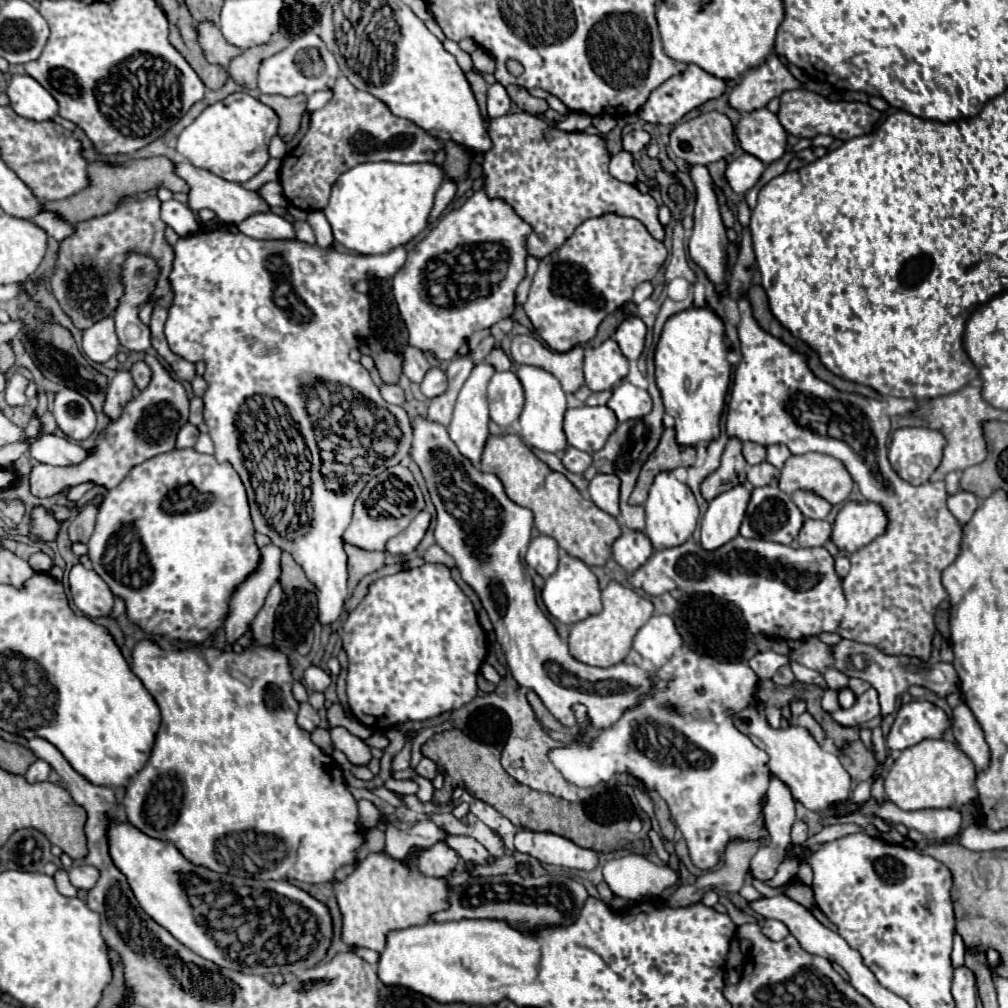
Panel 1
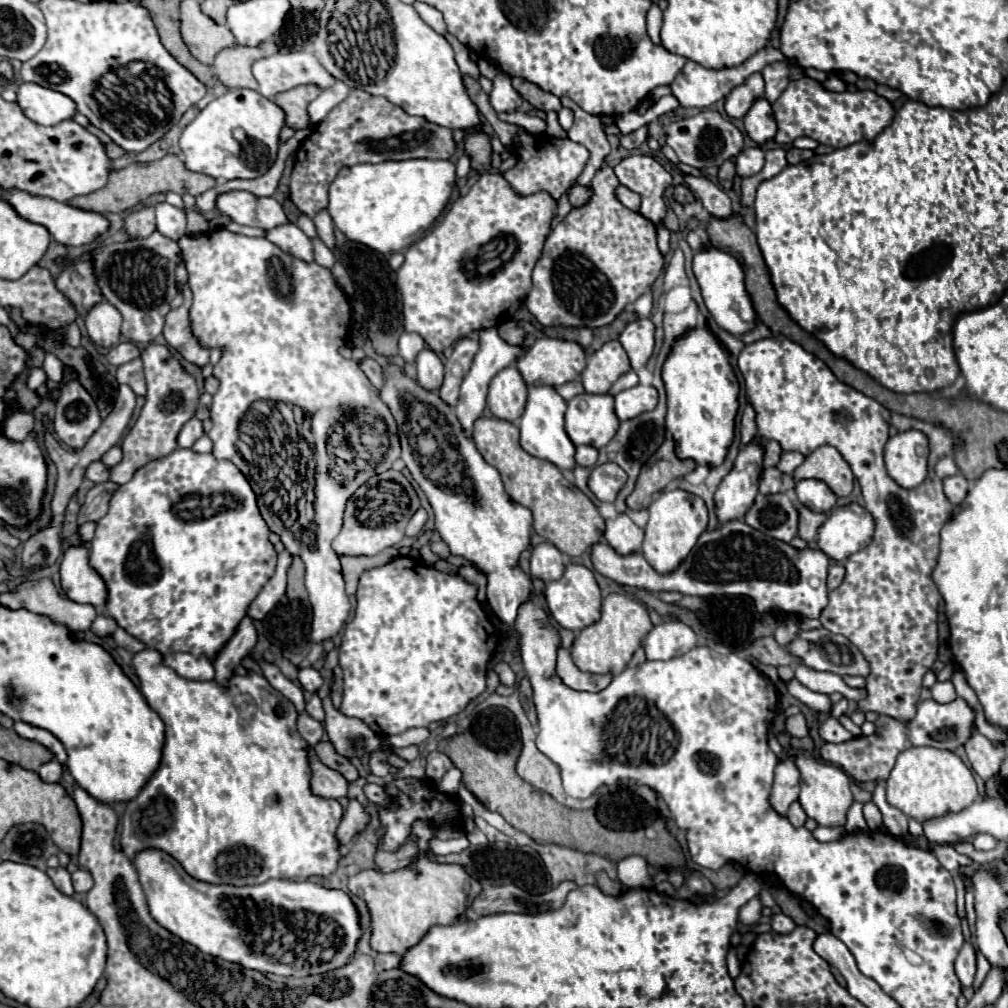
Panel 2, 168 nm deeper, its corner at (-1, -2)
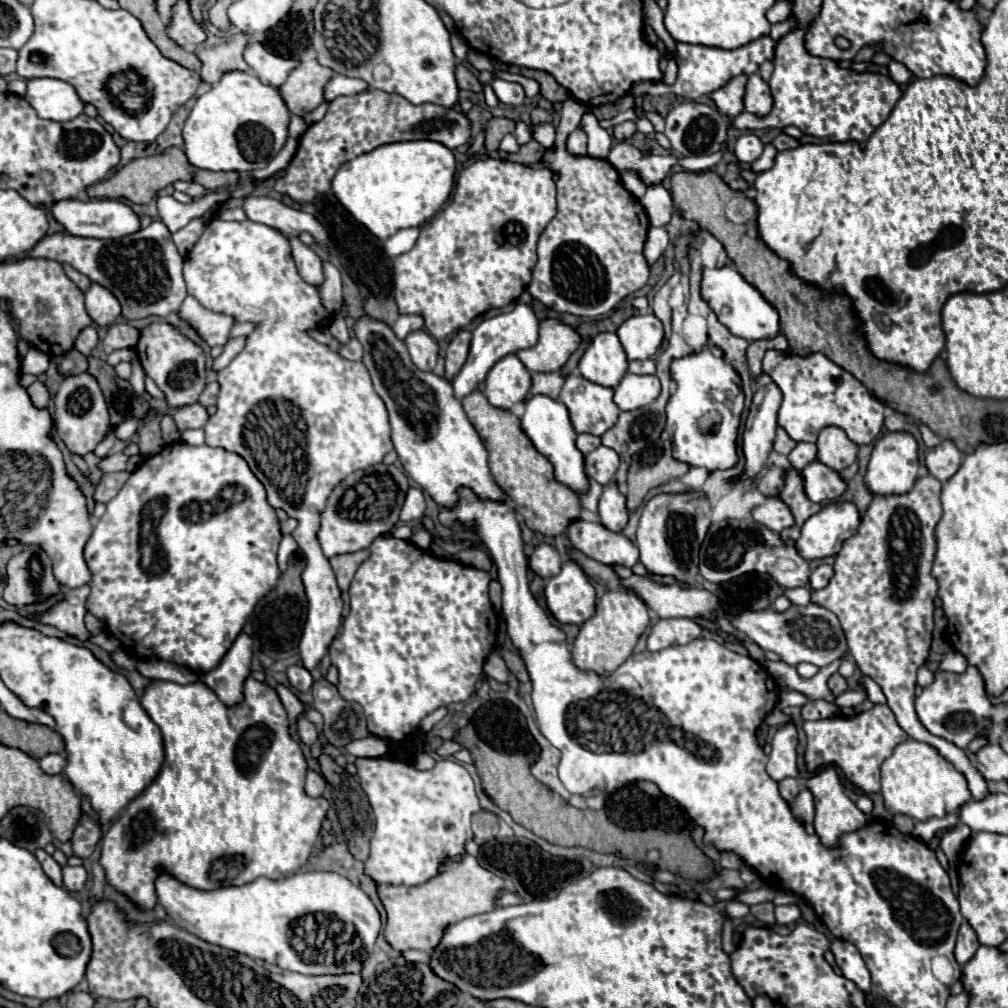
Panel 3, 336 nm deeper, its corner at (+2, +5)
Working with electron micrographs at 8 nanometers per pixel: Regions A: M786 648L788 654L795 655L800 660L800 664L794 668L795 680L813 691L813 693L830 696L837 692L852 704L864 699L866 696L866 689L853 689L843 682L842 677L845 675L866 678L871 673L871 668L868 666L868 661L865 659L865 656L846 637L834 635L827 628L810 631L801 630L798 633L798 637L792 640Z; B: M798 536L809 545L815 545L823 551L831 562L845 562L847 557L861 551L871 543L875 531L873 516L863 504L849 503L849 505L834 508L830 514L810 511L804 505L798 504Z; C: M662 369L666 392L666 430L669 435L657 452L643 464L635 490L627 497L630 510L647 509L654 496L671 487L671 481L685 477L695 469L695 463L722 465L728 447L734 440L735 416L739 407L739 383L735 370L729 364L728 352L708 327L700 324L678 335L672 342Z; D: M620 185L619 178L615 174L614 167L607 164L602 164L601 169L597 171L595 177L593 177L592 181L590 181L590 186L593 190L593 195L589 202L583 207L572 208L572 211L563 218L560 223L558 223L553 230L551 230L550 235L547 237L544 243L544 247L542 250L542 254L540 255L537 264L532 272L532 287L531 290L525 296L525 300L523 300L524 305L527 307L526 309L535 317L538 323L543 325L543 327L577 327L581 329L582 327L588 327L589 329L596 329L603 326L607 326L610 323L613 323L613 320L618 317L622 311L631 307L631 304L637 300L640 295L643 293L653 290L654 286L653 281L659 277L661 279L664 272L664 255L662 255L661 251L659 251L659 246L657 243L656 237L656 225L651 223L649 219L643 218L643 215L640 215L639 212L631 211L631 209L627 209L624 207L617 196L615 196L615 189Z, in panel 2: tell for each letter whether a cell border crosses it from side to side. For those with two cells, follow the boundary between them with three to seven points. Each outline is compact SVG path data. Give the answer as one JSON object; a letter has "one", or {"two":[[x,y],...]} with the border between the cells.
{"A":{"two":[[800,664],[816,670],[834,672],[841,678]]},"B":{"two":[[828,514],[816,532],[815,544]]},"C":{"two":[[669,435],[673,440],[674,452],[680,458],[690,458],[695,462]]},"D":"one"}

